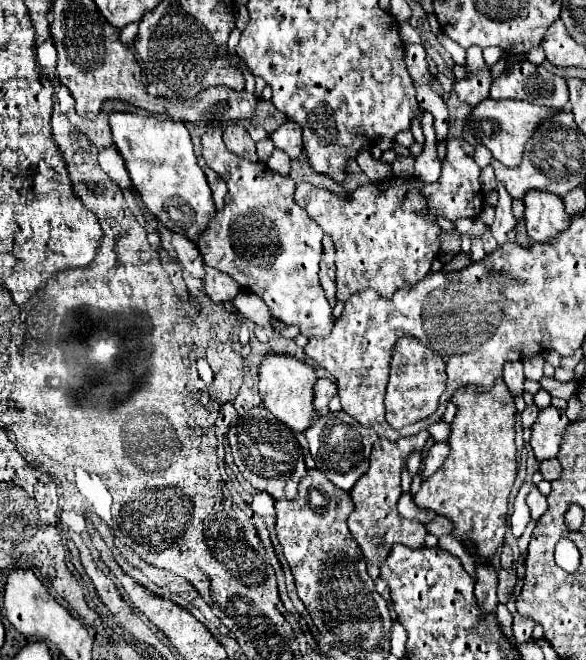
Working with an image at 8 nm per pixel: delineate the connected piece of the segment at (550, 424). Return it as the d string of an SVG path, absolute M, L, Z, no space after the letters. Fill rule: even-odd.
M548 406L546 410L540 410L538 420L532 426L532 438L530 438L530 446L538 458L538 462L546 460L546 458L556 458L562 436L566 432L568 426L568 418L562 410Z

